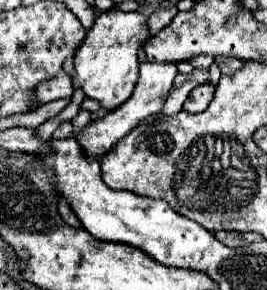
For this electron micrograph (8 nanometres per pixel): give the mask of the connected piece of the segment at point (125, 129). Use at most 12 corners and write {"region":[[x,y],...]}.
{"region":[[141,63],[131,99],[79,131],[87,157],[101,159],[143,119],[157,115],[175,63]]}

